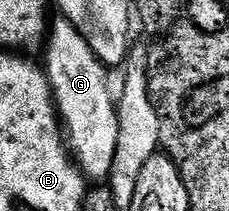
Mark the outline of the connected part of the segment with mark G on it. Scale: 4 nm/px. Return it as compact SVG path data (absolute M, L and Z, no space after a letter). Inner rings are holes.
M57 18L53 24L51 21L43 48L42 72L52 94L59 123L66 133L71 159L89 181L107 181L112 175L120 137L118 104L114 96L112 100L112 92L108 89L109 69L104 67L94 50L90 50L86 38L82 38L73 24L63 18Z

